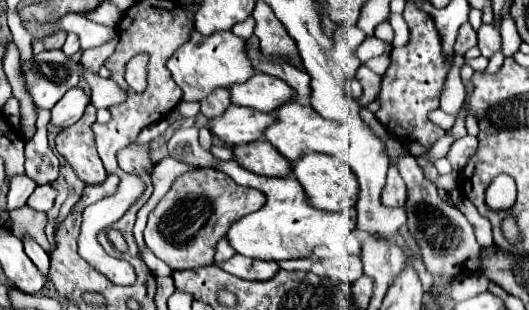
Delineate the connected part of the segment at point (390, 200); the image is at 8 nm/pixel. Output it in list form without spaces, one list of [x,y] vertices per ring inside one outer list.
[[[391,165],[387,171],[387,181],[381,191],[381,203],[385,207],[403,207],[407,201],[407,187],[399,177],[399,171]]]

